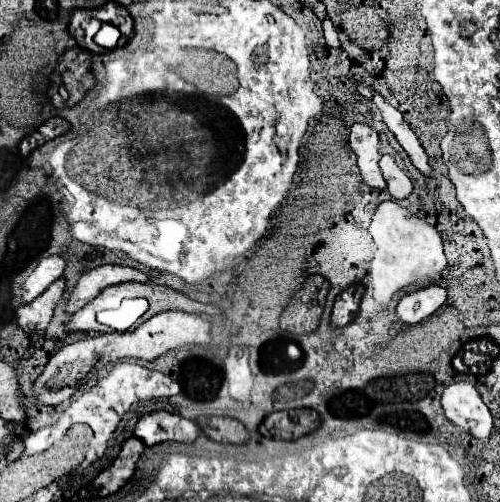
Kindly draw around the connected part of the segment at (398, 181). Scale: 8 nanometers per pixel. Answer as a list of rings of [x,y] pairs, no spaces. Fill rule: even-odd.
[[[383,155],[381,161],[379,161],[379,167],[381,167],[383,177],[387,181],[387,191],[393,195],[393,199],[409,197],[409,193],[413,189],[413,183],[405,175],[405,171],[395,163],[395,159],[391,155]]]

